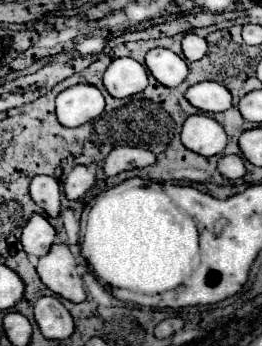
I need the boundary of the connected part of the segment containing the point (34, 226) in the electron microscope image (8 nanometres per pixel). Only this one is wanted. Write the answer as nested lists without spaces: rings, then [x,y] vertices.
[[[32,215],[22,229],[22,245],[30,257],[44,257],[56,239],[56,231],[42,215]]]

